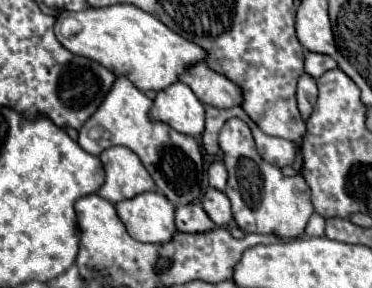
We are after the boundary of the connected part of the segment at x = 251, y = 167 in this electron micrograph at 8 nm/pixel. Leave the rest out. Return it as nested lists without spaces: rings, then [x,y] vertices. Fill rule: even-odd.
[[[229,119],[219,133],[219,149],[223,151],[223,163],[227,167],[227,197],[231,199],[233,219],[245,233],[277,235],[281,239],[303,237],[303,229],[313,215],[311,193],[301,175],[285,177],[279,167],[269,165],[259,157],[251,129],[241,119]]]

